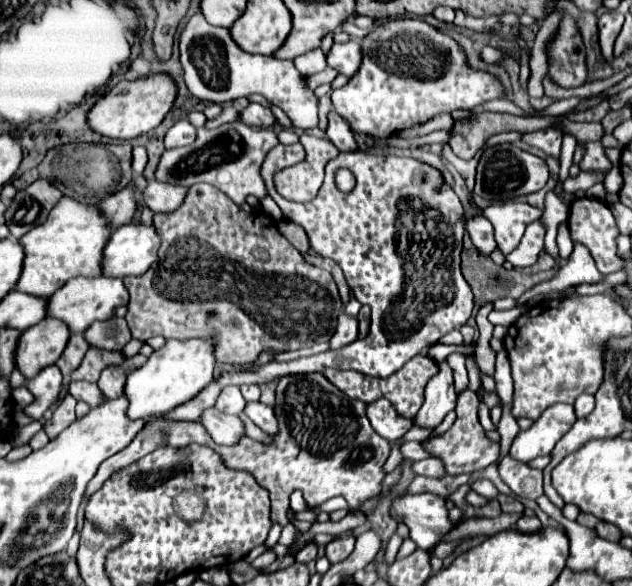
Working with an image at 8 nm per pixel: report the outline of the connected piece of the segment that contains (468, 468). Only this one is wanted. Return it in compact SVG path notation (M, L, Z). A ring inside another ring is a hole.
M465 389L463 393L459 393L457 397L457 419L453 423L453 427L437 437L437 439L429 439L429 441L423 441L423 447L437 455L443 463L445 463L445 471L449 475L459 475L459 473L473 473L473 471L479 471L479 469L485 469L487 465L495 463L499 459L499 445L489 441L485 437L485 431L483 427L479 425L479 419L477 419L477 407L479 407L479 399L473 391Z

